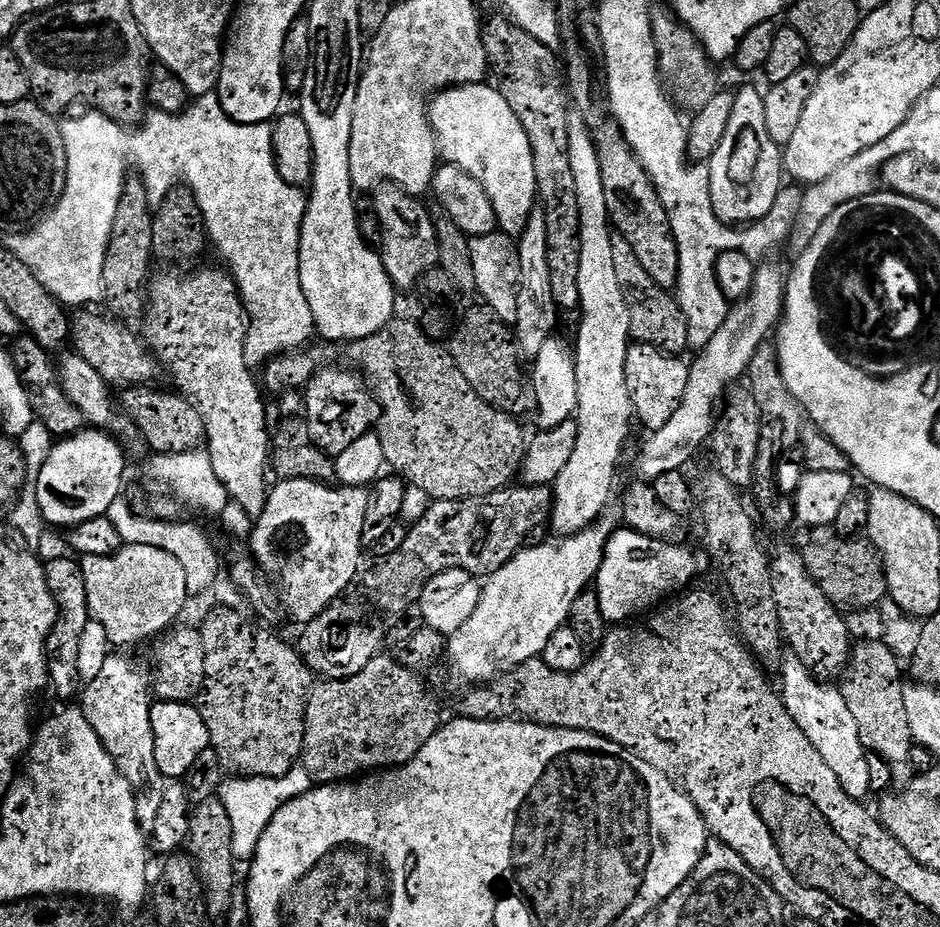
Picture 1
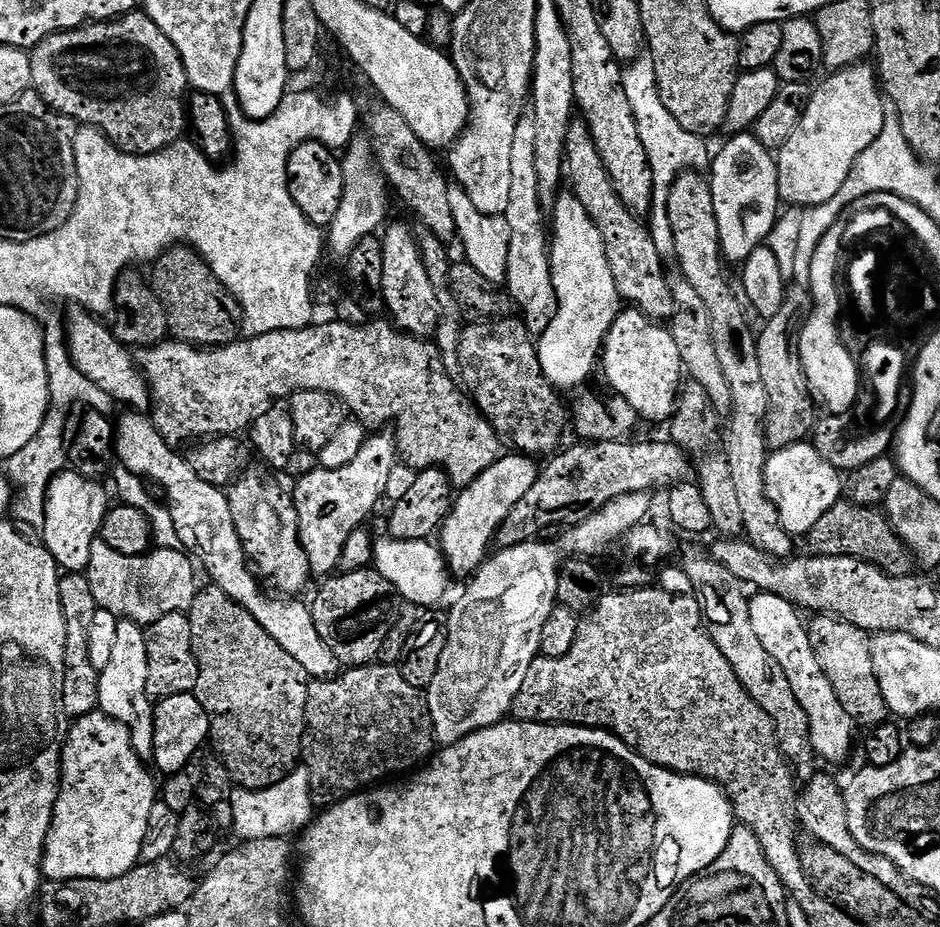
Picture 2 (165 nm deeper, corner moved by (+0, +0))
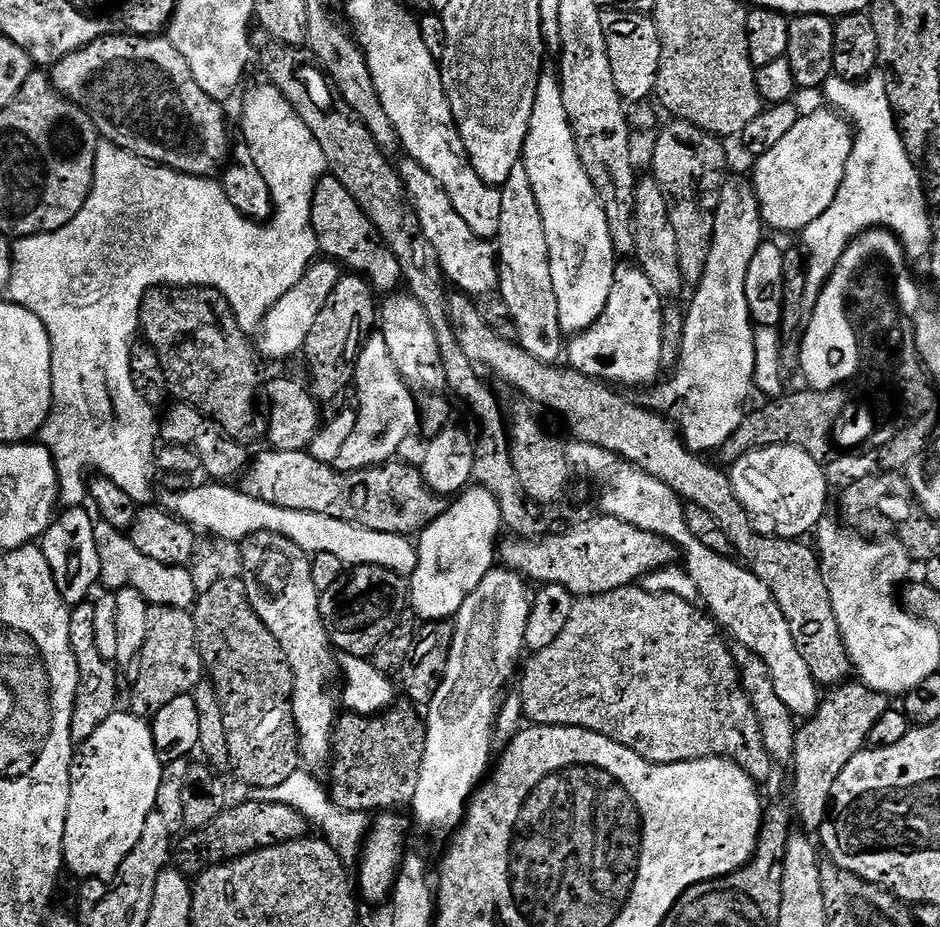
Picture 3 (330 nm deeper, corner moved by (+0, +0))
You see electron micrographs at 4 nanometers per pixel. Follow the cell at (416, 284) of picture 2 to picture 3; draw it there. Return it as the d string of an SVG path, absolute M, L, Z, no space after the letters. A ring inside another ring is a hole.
M392 294L383 301L378 312L378 320L382 325L386 347L390 357L400 371L400 375L409 385L428 390L444 390L448 388L446 370L444 369L445 349L440 349L440 336L432 325L433 313L423 308L422 302L411 294ZM384 324L384 327L383 327ZM417 384L417 385L416 385ZM442 388L442 389L440 389Z

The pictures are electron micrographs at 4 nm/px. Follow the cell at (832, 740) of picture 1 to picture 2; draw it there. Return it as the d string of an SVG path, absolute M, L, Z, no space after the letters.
M755 593L749 599L749 604L754 634L761 639L770 658L774 658L774 662L786 670L786 678L790 678L790 687L794 689L794 698L802 702L802 710L806 710L806 718L810 718L810 738L817 757L821 761L846 759L852 748L854 725L846 710L842 710L842 702L838 702L838 694L834 694L830 678L822 674L822 666L818 666L818 658L814 658L808 629L800 632L805 624L803 617L796 607L772 593Z

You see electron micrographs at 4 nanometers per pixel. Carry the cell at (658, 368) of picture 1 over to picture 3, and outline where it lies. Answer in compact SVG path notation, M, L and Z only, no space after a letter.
M617 267L614 286L610 290L608 311L597 324L571 337L572 345L567 345L566 360L576 371L591 376L593 380L607 382L612 386L620 384L648 384L652 386L661 379L660 368L665 367L662 342L666 321L664 321L665 301L650 286L643 268Z

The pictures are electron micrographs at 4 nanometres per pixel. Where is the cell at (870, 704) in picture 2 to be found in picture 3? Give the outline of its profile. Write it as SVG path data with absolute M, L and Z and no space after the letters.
M456 294L449 301L449 309L452 308L452 316L456 319L456 332L460 335L459 351L464 352L472 363L481 369L489 368L492 372L497 372L508 384L513 384L518 391L522 392L527 399L536 401L543 405L549 413L557 412L562 419L568 423L568 428L573 432L575 439L590 446L598 446L610 451L623 460L627 460L636 468L652 475L660 480L671 490L677 493L680 498L688 504L697 504L704 510L710 510L714 518L726 530L726 538L730 538L733 549L740 552L739 559L743 561L751 572L758 576L773 592L773 597L777 600L778 606L785 615L786 622L789 623L790 633L793 634L794 642L806 662L810 666L810 674L816 679L817 685L839 686L849 679L853 671L852 660L848 657L848 651L844 645L842 634L838 630L838 618L834 618L834 606L830 602L830 594L826 590L824 575L820 572L819 555L811 547L808 548L799 539L781 540L775 535L763 536L758 529L752 525L749 509L744 507L744 503L738 499L732 489L731 479L724 476L712 464L707 464L707 459L693 454L685 447L680 439L675 427L665 417L658 412L653 412L647 406L639 408L636 404L631 404L624 396L619 396L615 387L607 383L593 380L591 376L576 371L571 366L553 366L543 364L538 358L521 348L519 343L503 340L500 336L492 333L490 325L484 321L484 316L472 305L473 301L467 295Z

